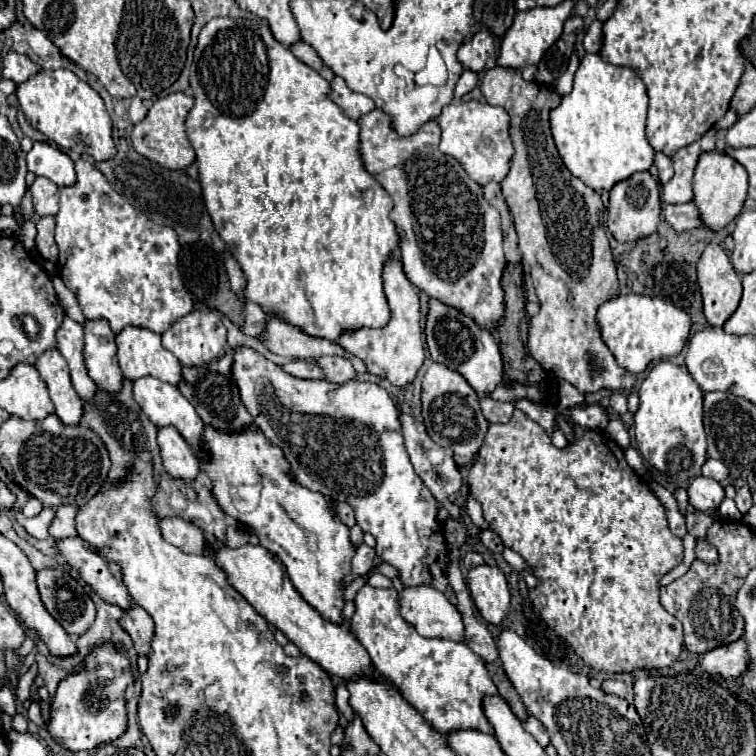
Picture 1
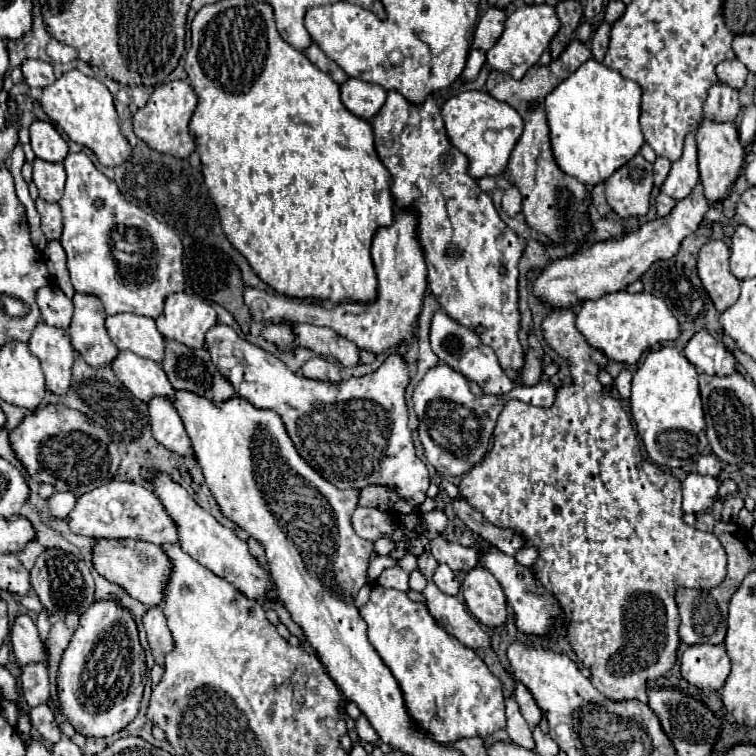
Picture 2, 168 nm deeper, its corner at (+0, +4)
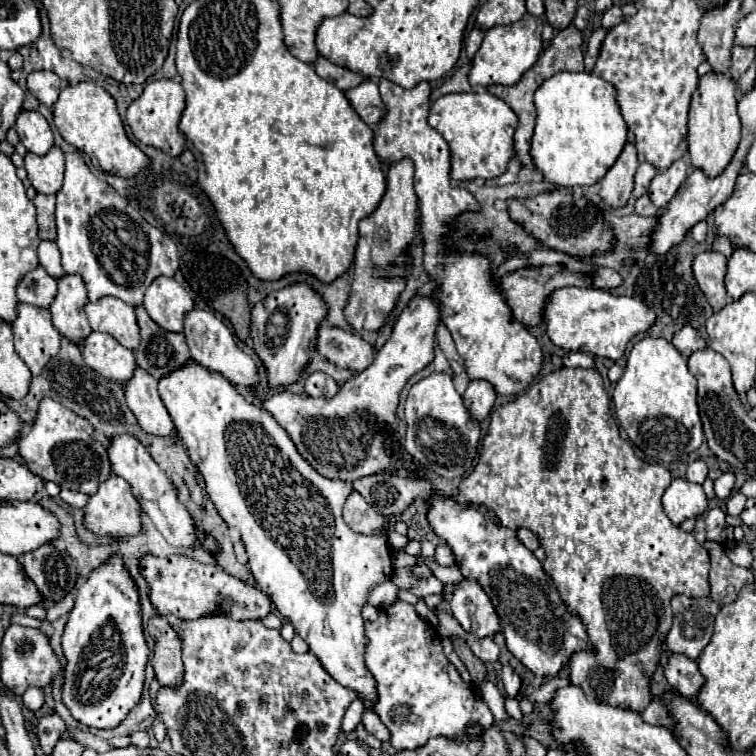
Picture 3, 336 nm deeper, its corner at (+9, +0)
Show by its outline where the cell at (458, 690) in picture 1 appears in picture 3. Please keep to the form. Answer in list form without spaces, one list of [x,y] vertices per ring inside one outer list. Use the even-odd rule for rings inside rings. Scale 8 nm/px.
[[[403,601],[379,611],[373,623],[365,623],[369,637],[365,661],[377,683],[375,713],[391,731],[391,745],[397,751],[417,749],[431,737],[459,737],[467,725],[489,729],[493,715],[479,697],[475,685],[467,685],[453,663],[443,655],[441,639],[435,627],[427,625],[415,613],[415,607]]]

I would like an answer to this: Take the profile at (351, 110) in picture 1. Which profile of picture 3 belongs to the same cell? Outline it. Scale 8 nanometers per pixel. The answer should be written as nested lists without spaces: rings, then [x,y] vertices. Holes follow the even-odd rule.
[[[365,81],[353,89],[349,89],[347,99],[351,101],[353,109],[359,113],[359,117],[369,125],[377,127],[385,115],[385,103],[379,95],[379,87],[375,81]]]

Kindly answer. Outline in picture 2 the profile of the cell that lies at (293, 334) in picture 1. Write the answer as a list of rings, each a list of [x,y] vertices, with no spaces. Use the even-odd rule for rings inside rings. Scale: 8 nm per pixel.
[[[298,323],[292,327],[292,331],[298,337],[298,347],[310,349],[318,355],[334,357],[346,367],[358,365],[358,347],[352,341],[336,335],[332,329]]]

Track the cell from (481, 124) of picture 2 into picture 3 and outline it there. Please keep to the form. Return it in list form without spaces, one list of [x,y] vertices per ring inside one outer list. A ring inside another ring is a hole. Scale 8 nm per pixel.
[[[489,91],[483,93],[451,93],[439,97],[429,111],[429,125],[437,129],[451,151],[451,179],[493,179],[505,173],[513,157],[513,133],[517,127],[515,111]]]

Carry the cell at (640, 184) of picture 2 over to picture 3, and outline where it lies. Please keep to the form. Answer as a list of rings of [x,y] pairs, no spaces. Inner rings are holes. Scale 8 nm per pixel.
[[[627,143],[613,163],[613,167],[607,171],[607,175],[601,179],[601,197],[611,207],[623,207],[633,191],[633,175],[637,169],[637,151],[633,143]]]

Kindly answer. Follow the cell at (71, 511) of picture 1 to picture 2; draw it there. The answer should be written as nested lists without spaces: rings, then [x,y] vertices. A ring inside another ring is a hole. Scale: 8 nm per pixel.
[[[110,481],[82,497],[78,497],[78,503],[74,511],[66,517],[68,527],[76,535],[88,535],[88,537],[104,537],[104,539],[142,539],[150,543],[178,543],[178,527],[174,527],[174,519],[170,519],[170,513],[162,507],[160,499],[152,489],[148,489],[142,483],[128,483],[128,481]]]

